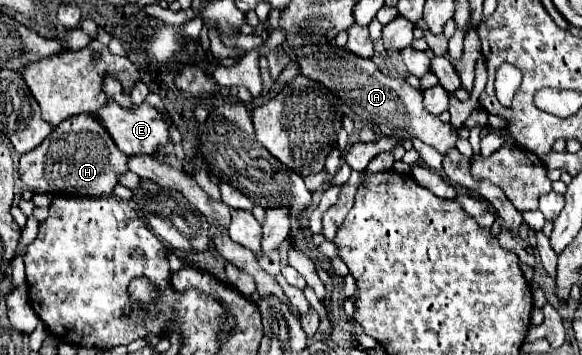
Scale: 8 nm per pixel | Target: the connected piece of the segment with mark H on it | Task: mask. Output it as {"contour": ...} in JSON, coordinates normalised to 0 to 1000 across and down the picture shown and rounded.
{"contour":[[[129,324],[101,346],[67,408],[67,420],[36,437],[33,493],[36,510],[81,549],[149,549],[149,555],[184,555],[204,515],[204,493],[218,487],[222,437],[204,425],[184,363],[163,324]]]}

